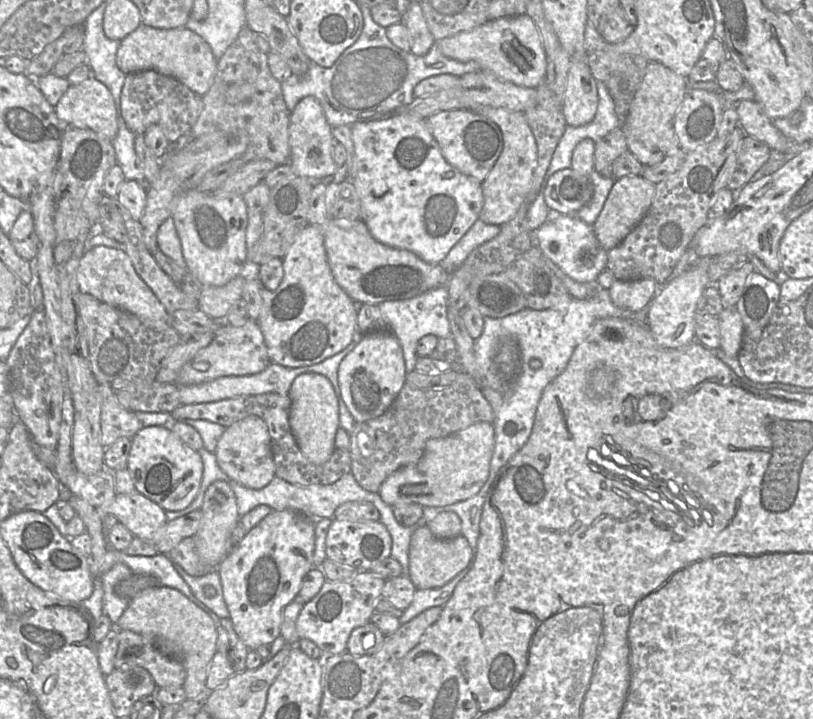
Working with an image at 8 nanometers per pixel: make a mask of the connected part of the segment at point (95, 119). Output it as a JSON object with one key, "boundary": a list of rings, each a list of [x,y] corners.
{"boundary":[[[96,78],[70,86],[54,109],[69,127],[91,129],[111,141],[116,137],[118,114],[114,97]]]}

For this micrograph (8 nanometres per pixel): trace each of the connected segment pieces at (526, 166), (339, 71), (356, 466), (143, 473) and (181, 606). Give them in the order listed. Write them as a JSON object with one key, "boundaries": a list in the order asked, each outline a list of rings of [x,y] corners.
{"boundaries":[[[[487,106],[472,112],[494,122],[502,134],[502,151],[481,183],[484,202],[479,214],[482,222],[502,226],[515,217],[533,187],[533,174],[537,166],[537,144],[525,113]]],[[[360,5],[360,7],[364,21],[363,30],[358,39],[331,66],[320,67],[312,62],[306,74],[301,76],[292,74],[281,83],[283,98],[290,111],[301,99],[313,97],[320,104],[332,129],[342,125],[351,126],[355,123],[378,121],[411,103],[415,99],[413,96],[414,87],[424,79],[444,74],[460,77],[470,72],[482,70],[475,61],[461,62],[446,57],[438,47],[438,42],[435,42],[424,56],[417,56],[410,51],[401,50],[389,40],[386,28],[374,22],[370,13],[371,9],[364,5]]],[[[458,372],[457,379],[446,388],[418,389],[405,383],[393,404],[379,417],[355,423],[350,435],[351,474],[365,490],[378,493],[383,482],[395,471],[417,462],[428,440],[446,437],[474,423],[493,423],[494,413],[477,381],[466,373]]],[[[145,426],[131,438],[126,468],[134,483],[134,490],[165,511],[188,507],[199,492],[203,476],[203,462],[198,451],[183,443],[170,427],[165,426]]],[[[155,586],[138,593],[116,622],[115,629],[130,630],[152,641],[163,654],[181,662],[186,676],[182,685],[187,700],[206,697],[206,679],[217,650],[218,631],[211,616],[180,591]]]]}

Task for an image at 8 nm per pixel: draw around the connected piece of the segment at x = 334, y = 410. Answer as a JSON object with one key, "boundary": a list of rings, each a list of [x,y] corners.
{"boundary":[[[304,373],[295,378],[288,396],[291,399],[289,425],[302,454],[314,464],[327,462],[336,450],[335,437],[339,424],[339,396],[329,379],[317,373]]]}

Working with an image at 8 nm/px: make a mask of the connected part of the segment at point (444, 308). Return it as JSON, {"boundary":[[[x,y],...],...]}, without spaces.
{"boundary":[[[447,285],[429,290],[416,297],[405,300],[385,301],[374,304],[379,307],[388,329],[398,338],[405,360],[407,373],[415,369],[418,358],[416,346],[425,335],[433,334],[438,338],[451,337],[448,320],[448,288]]]}

